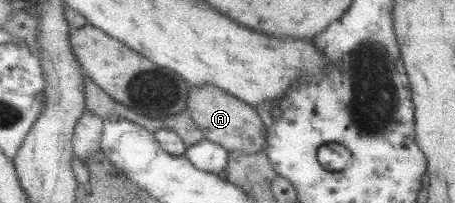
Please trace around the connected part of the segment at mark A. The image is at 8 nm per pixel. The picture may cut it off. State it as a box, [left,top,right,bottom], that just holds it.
[186,86,265,154]

